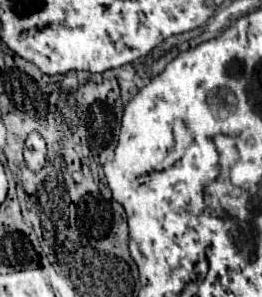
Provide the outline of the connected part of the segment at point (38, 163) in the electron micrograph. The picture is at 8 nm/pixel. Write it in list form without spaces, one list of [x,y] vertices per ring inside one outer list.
[[[31,133],[25,141],[25,149],[23,149],[23,155],[25,155],[25,163],[27,163],[27,169],[37,173],[45,167],[45,157],[47,157],[47,147],[45,147],[45,141],[39,133]]]

